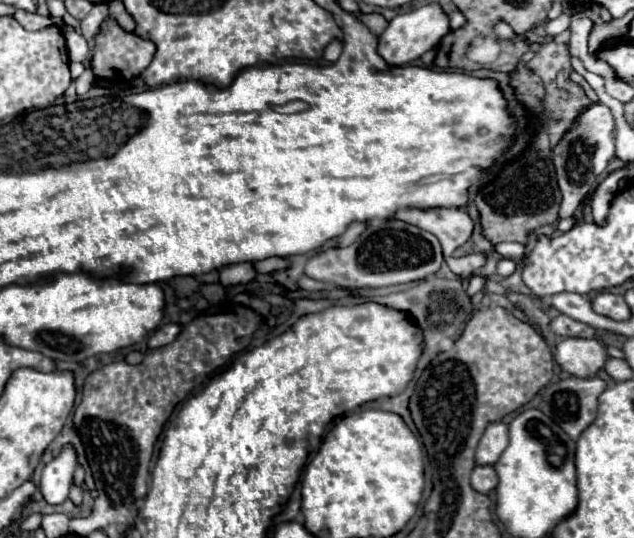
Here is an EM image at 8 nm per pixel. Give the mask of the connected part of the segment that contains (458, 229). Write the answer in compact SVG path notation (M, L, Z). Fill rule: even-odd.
M402 208L394 214L394 220L402 220L432 232L440 240L444 256L452 256L452 252L470 238L474 228L470 216L460 208Z

